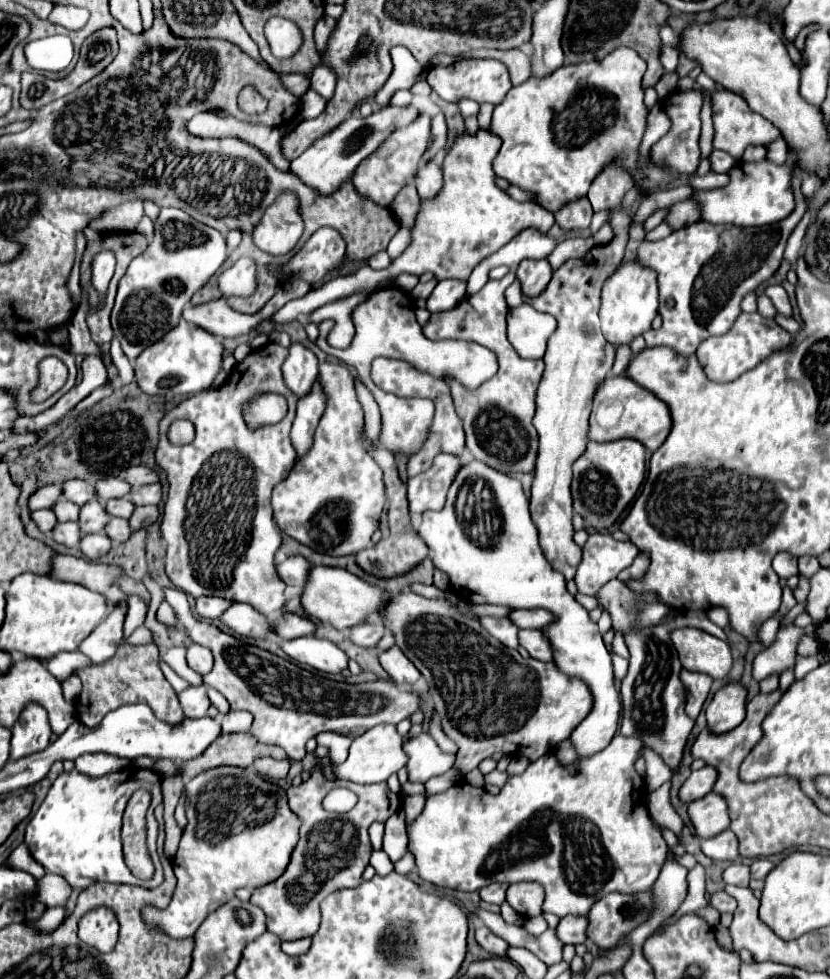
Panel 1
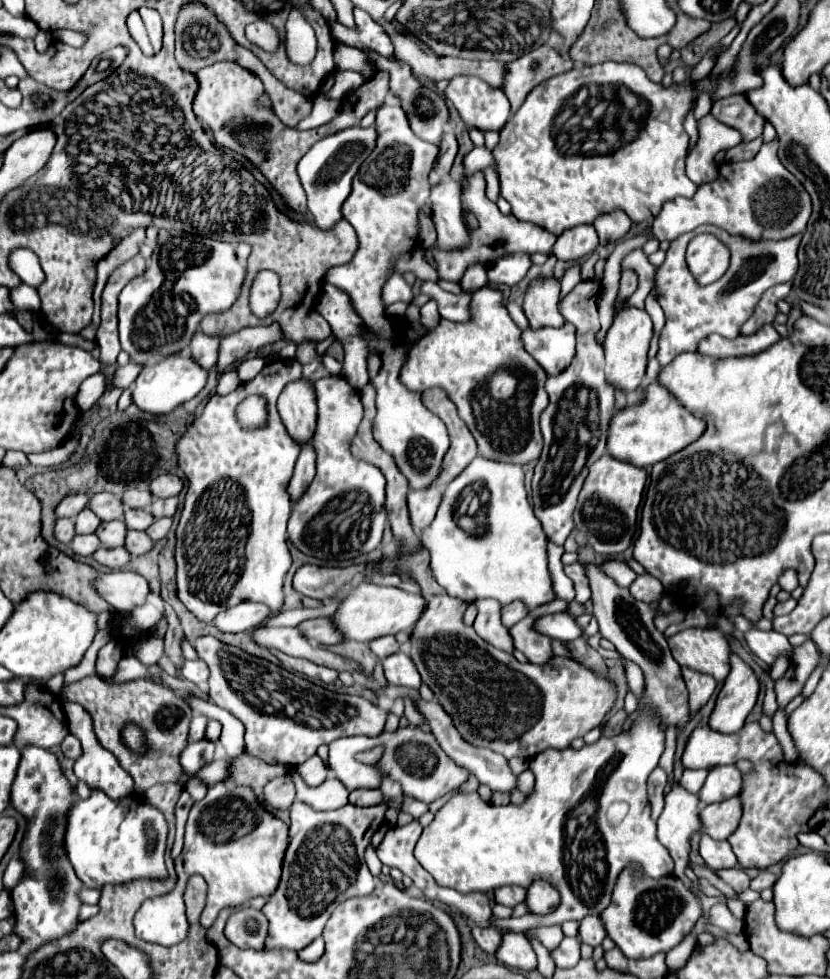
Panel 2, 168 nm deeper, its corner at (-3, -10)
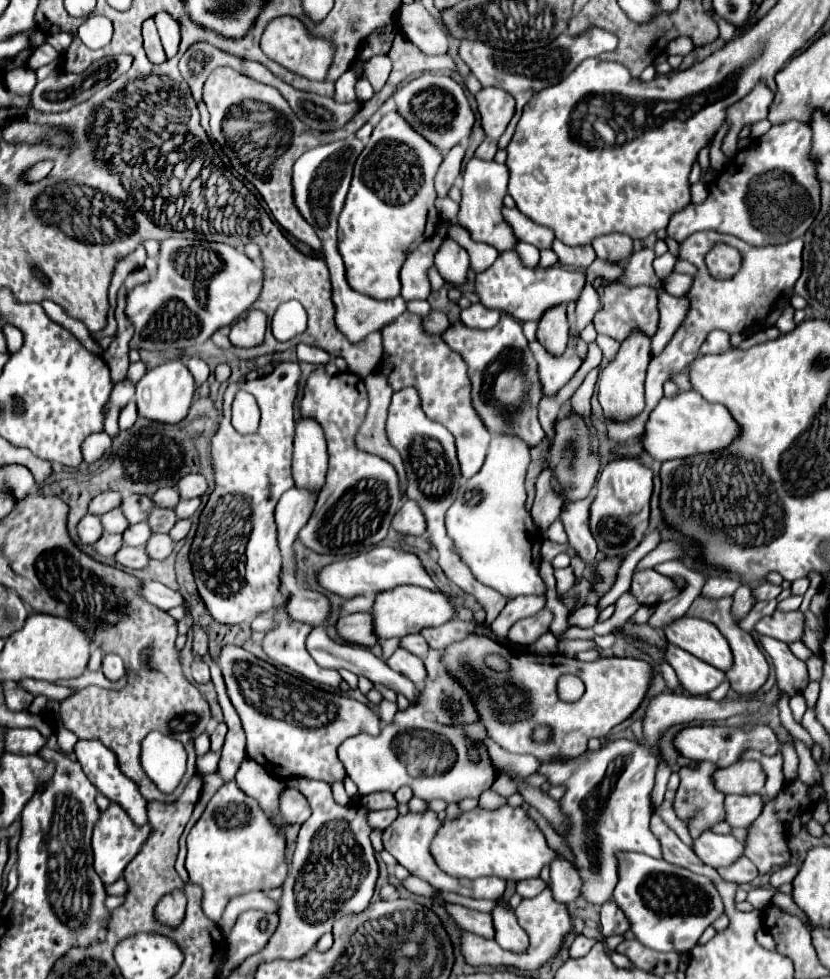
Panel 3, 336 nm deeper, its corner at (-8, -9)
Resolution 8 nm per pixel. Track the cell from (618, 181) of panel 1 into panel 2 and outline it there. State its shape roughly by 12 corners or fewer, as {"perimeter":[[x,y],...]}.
{"perimeter":[[622,209],[594,221],[600,243],[624,237],[632,221]]}

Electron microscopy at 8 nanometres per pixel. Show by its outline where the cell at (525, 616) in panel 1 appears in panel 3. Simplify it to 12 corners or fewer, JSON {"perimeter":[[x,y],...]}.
{"perimeter":[[581,606],[569,616],[571,626],[591,628],[599,606]]}

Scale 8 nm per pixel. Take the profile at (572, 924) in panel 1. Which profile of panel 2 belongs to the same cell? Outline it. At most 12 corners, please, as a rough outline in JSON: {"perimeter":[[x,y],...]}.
{"perimeter":[[600,917],[580,921],[580,941],[598,947],[604,937]]}

